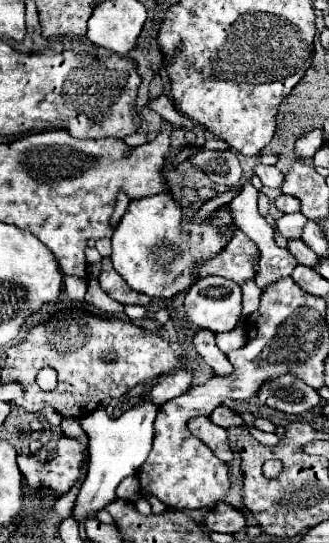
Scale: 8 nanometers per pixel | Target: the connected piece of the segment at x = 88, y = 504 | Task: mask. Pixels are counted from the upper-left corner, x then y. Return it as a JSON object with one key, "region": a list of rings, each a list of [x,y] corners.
{"region":[[[141,403],[125,411],[119,419],[109,419],[105,409],[97,409],[79,421],[85,435],[89,437],[89,471],[73,507],[73,517],[77,523],[83,523],[91,515],[97,515],[113,499],[117,499],[117,493],[115,493],[117,485],[125,477],[135,475],[139,471],[141,463],[147,459],[151,451],[153,423],[155,423],[157,411],[159,411],[159,405]]]}

